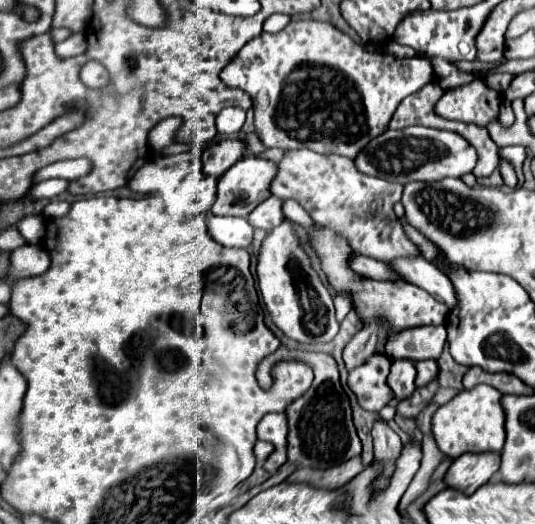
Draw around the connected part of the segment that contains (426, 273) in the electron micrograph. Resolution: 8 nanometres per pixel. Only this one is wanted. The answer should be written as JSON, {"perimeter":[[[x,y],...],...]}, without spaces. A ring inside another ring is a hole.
{"perimeter":[[[413,255],[409,259],[393,259],[391,267],[399,271],[399,279],[403,279],[405,283],[425,289],[435,299],[445,303],[449,309],[455,307],[457,299],[451,281],[435,265],[423,259],[423,255]]]}

